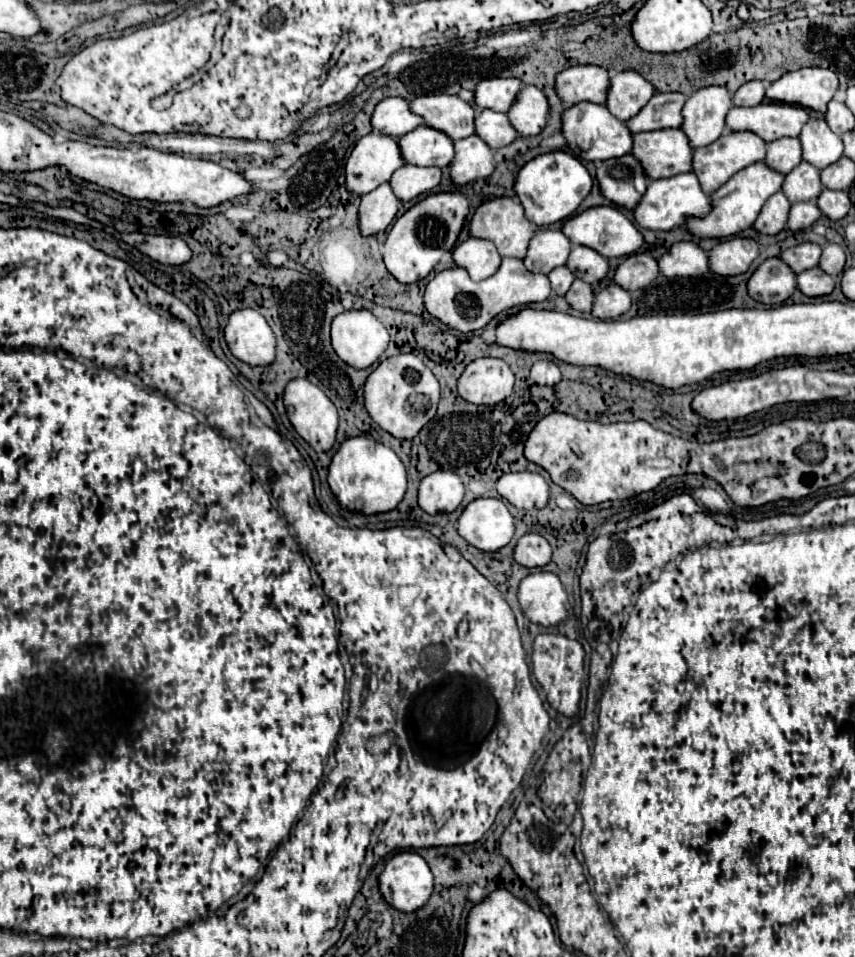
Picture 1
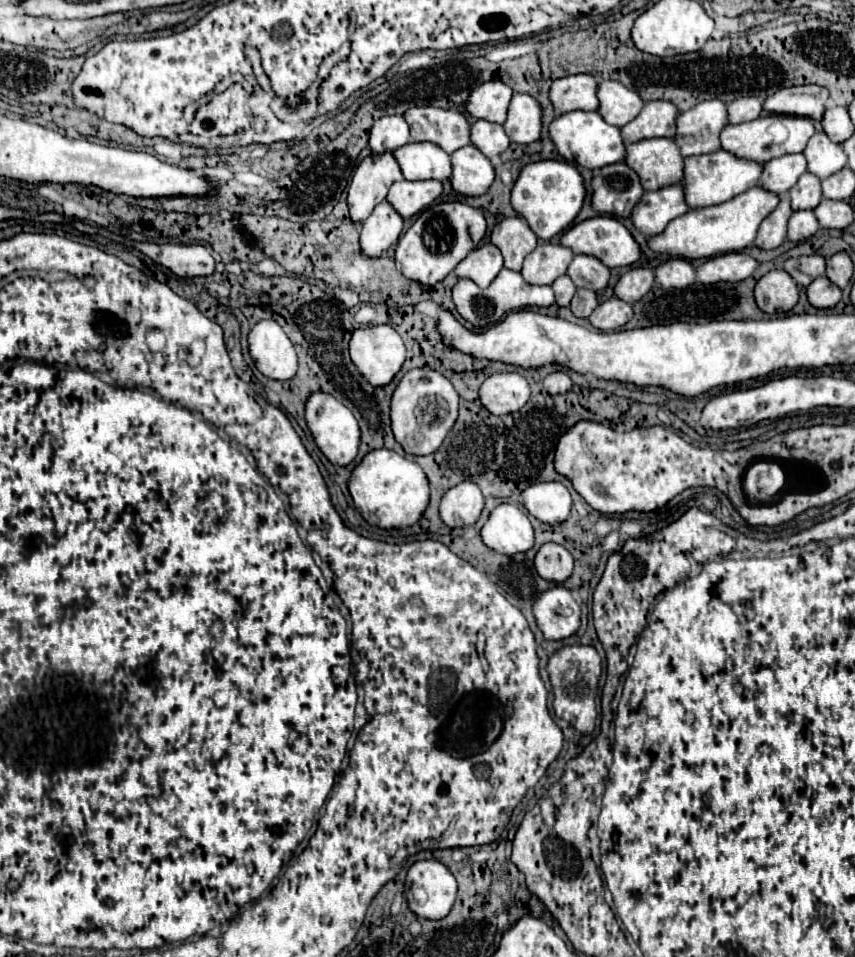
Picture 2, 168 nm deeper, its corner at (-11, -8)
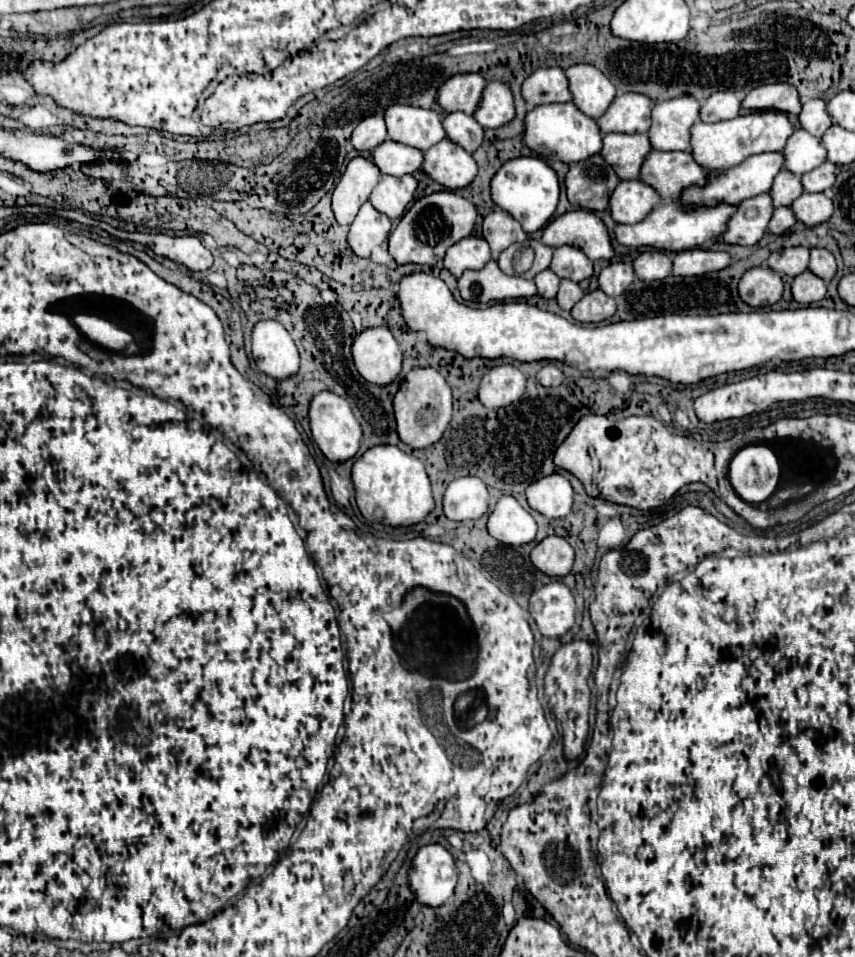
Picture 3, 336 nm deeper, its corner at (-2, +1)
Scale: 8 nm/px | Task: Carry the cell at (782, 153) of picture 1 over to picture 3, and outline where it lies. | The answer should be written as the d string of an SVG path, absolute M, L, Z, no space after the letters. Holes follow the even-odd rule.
M781 153L751 155L737 167L725 169L725 175L721 175L721 179L713 179L713 183L709 183L709 187L701 187L701 191L697 191L697 187L693 187L693 191L685 191L685 195L681 195L681 199L679 199L679 203L713 203L713 199L725 199L725 203L741 203L743 199L755 197L759 193L767 193L773 185L775 175L781 171L781 167L783 167Z

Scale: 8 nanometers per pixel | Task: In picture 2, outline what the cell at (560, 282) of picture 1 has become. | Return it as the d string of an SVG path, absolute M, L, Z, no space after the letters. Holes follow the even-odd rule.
M560 276L560 278L552 284L552 288L554 288L554 294L556 294L556 304L558 304L558 306L570 306L572 296L576 294L576 286L574 286L574 282L570 280L570 276Z

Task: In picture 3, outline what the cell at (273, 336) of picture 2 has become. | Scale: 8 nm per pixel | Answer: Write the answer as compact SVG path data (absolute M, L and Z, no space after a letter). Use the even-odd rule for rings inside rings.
M259 321L253 329L253 357L261 373L273 379L289 379L299 371L299 351L277 321Z

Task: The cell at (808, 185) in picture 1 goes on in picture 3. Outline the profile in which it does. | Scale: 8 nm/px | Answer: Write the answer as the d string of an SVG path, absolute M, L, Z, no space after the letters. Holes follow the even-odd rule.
M785 169L777 173L773 187L769 189L769 195L773 199L773 207L791 205L801 193L803 193L801 179L797 175L793 175L791 171L785 171Z

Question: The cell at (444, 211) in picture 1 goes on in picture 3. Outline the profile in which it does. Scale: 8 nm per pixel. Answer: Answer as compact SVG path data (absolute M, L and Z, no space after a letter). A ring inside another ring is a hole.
M453 191L431 193L415 201L413 207L403 215L397 229L389 237L389 253L399 265L405 263L435 265L445 257L445 251L451 245L471 235L475 227L475 219L477 219L477 211L469 199L459 197Z

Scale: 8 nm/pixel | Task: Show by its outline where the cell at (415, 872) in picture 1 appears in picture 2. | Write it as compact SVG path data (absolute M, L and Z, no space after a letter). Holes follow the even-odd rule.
M420 860L408 868L404 880L408 908L418 918L440 920L456 900L456 880L438 860Z

